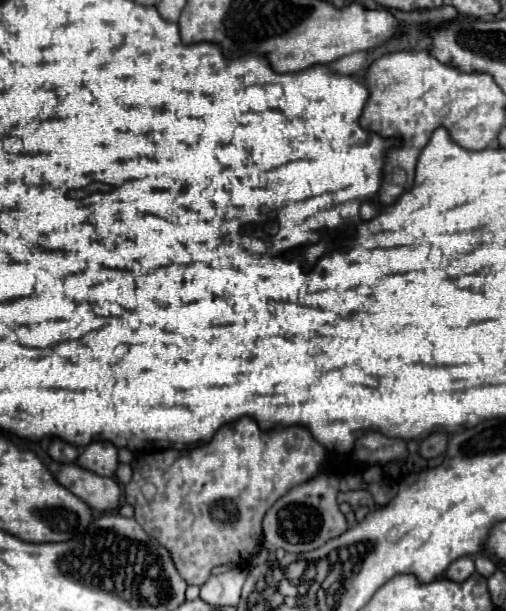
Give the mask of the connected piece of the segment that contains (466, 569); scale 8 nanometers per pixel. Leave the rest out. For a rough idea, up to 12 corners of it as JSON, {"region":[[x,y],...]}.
{"region":[[470,556],[454,560],[444,578],[464,582],[474,574]]}

